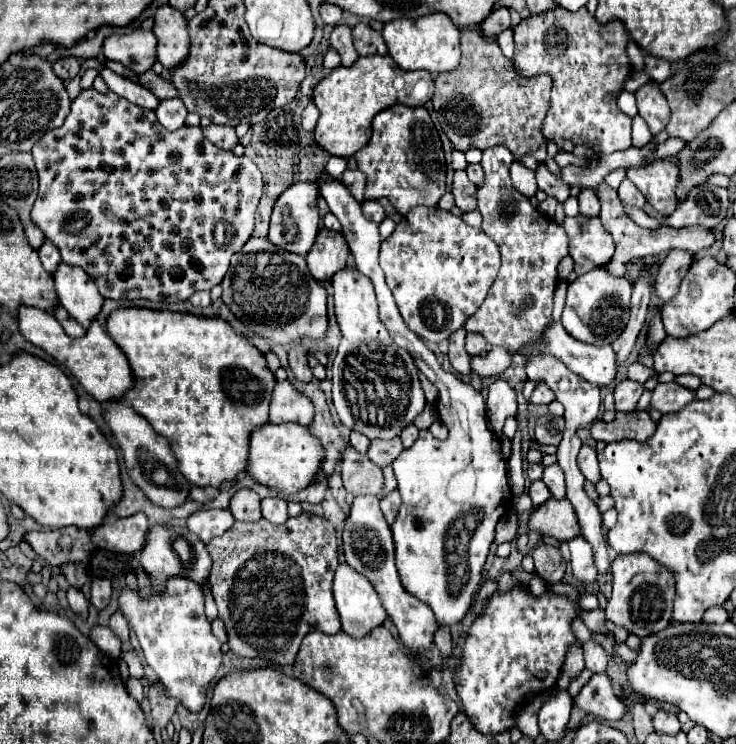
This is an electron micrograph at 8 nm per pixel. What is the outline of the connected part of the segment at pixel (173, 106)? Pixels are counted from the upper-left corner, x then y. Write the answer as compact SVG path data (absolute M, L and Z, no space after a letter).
M171 98L171 100L161 100L159 108L155 110L157 120L167 128L167 130L177 130L181 126L185 126L185 118L187 118L187 108L183 104L183 100L179 98Z

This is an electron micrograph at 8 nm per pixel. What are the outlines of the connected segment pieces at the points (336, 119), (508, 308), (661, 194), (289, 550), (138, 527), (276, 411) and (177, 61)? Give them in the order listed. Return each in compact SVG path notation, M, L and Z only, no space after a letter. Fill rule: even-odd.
M365 56L353 66L331 70L313 92L313 102L321 110L315 140L333 156L349 158L361 150L371 138L373 116L393 104L425 106L433 98L433 76L427 70L401 70L391 56Z
M493 146L483 152L481 168L485 172L485 180L477 186L477 208L483 214L483 232L493 238L501 250L501 270L487 300L463 328L467 332L483 334L491 346L505 346L511 352L517 352L525 342L537 340L547 322L551 322L557 264L569 254L569 242L561 224L551 218L547 220L535 206L531 206L529 200L525 200L523 194L515 192L509 176L513 160L513 154L505 146ZM527 296L533 296L535 304L517 316L515 312Z
M659 160L643 168L631 168L627 172L627 178L641 190L647 202L663 216L669 216L677 208L675 182L679 180L679 172L673 162Z
M303 512L297 518L289 518L285 524L275 526L261 518L259 522L243 524L235 522L227 534L213 538L207 544L213 558L213 570L209 586L219 608L219 618L225 622L229 634L231 652L247 658L263 658L281 668L291 666L301 640L311 632L319 630L325 634L341 632L339 614L333 602L331 584L337 570L337 538L335 528L329 520Z
M135 514L129 518L117 518L115 522L105 522L103 526L91 532L91 540L97 548L117 552L117 554L135 554L141 552L147 542L149 520L145 514Z
M289 380L277 382L269 410L269 422L273 424L297 422L301 426L309 426L313 422L313 416L315 416L313 402L303 392L295 390Z
M161 6L155 12L153 32L159 38L157 58L161 66L165 70L173 70L181 66L187 60L189 46L191 46L185 14L171 6Z

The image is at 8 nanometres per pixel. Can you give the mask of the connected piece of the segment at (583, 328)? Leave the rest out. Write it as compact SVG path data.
M599 266L583 276L579 276L567 290L567 304L561 316L561 324L575 340L587 344L611 344L627 324L629 318L629 298L631 284L627 278L611 276L605 266Z

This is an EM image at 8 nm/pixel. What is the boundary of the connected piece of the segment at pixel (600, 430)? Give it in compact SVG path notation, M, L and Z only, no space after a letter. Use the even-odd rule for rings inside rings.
M623 412L617 414L613 422L605 424L603 420L597 420L591 426L591 434L595 440L613 442L615 438L635 438L635 440L649 440L655 434L657 424L649 418L649 414L643 412Z

